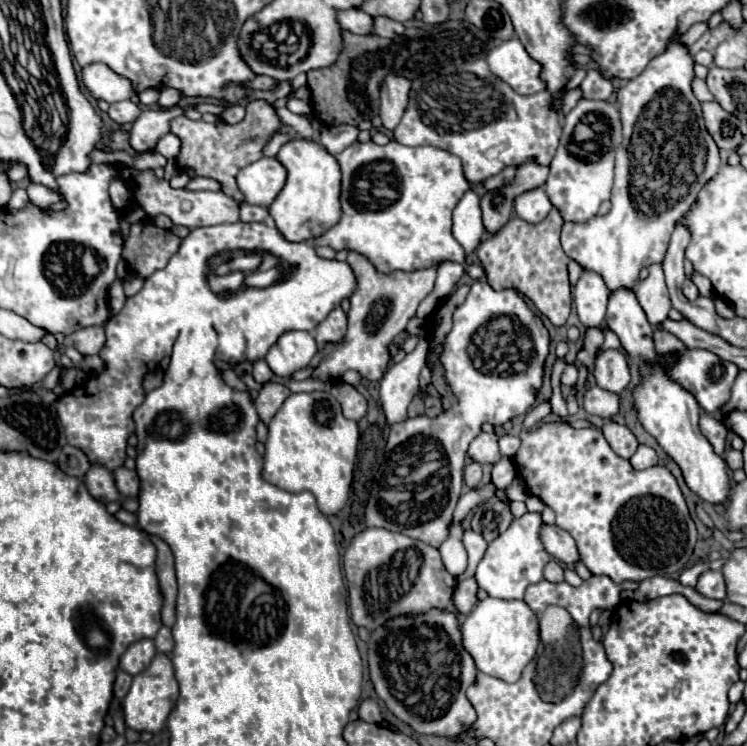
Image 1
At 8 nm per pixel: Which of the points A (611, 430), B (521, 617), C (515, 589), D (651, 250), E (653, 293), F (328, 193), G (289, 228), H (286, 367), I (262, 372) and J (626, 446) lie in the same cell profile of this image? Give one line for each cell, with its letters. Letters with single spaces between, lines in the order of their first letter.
A J
B
C
D
E
F G
H
I

